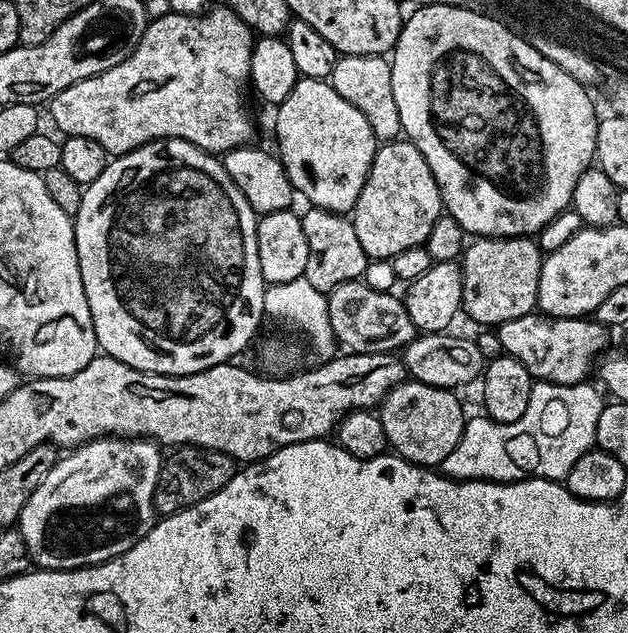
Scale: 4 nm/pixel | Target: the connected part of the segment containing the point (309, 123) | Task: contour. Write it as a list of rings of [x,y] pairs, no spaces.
[[[299,77],[298,82],[288,92],[283,102],[277,103],[278,115],[274,118],[274,134],[278,137],[276,153],[288,180],[295,191],[307,198],[311,207],[319,210],[330,210],[333,214],[349,215],[360,196],[360,188],[364,188],[364,180],[368,180],[368,172],[372,168],[372,160],[380,145],[378,137],[372,132],[368,120],[336,88],[332,88],[324,78]]]

